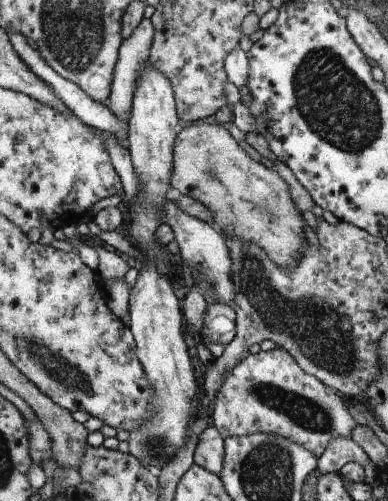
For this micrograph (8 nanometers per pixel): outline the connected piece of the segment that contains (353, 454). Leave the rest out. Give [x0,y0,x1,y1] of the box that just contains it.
[311,438,371,475]

